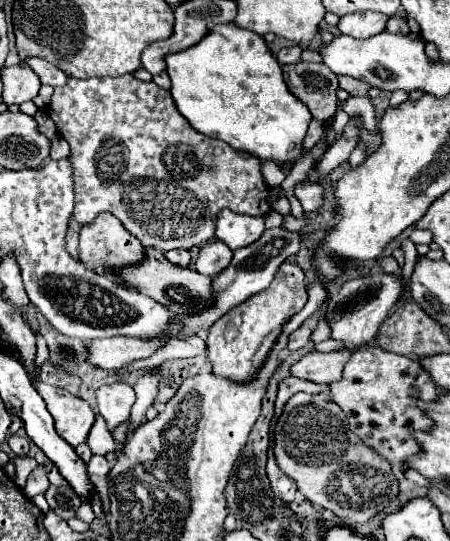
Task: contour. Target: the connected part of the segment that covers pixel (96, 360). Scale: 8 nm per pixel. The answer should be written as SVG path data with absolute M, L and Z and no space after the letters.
M110 337L110 339L96 339L88 349L88 361L96 367L106 371L116 371L126 367L136 359L150 357L162 341L146 341L146 339L132 339L132 337Z

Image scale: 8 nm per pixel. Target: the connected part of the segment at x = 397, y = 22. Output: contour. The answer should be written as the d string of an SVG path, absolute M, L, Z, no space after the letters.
M392 15L386 23L386 31L390 31L390 33L408 33L410 27L408 27L408 21L402 15Z

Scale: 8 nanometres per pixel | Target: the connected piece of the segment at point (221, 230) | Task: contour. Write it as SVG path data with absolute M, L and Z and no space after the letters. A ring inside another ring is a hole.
M230 209L220 211L218 223L216 223L216 237L226 243L232 251L240 247L248 247L250 243L258 241L264 227L264 217L250 217L250 215L238 215Z

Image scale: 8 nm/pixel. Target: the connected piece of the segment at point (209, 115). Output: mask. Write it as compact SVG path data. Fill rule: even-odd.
M222 23L222 25L214 27L214 31L210 31L210 35L206 35L206 39L202 39L202 43L196 43L194 47L188 47L186 51L170 53L170 55L166 55L164 61L166 61L166 71L168 71L168 75L170 75L170 81L172 81L170 93L172 93L172 97L174 97L174 103L176 103L176 107L178 107L178 111L186 117L186 121L188 121L196 131L204 133L206 137L220 139L220 141L228 143L230 147L234 147L234 149L238 149L238 151L252 153L252 155L256 155L256 157L262 159L262 161L264 161L264 159L272 159L272 161L276 161L276 163L280 163L280 161L290 163L290 161L294 161L294 159L298 159L298 157L302 155L302 141L304 141L304 137L306 137L308 125L310 125L310 121L312 121L312 115L310 115L308 107L306 107L304 103L300 103L300 101L288 91L278 61L274 59L274 55L270 53L266 41L264 41L258 33L246 31L246 29L238 27L236 23Z

